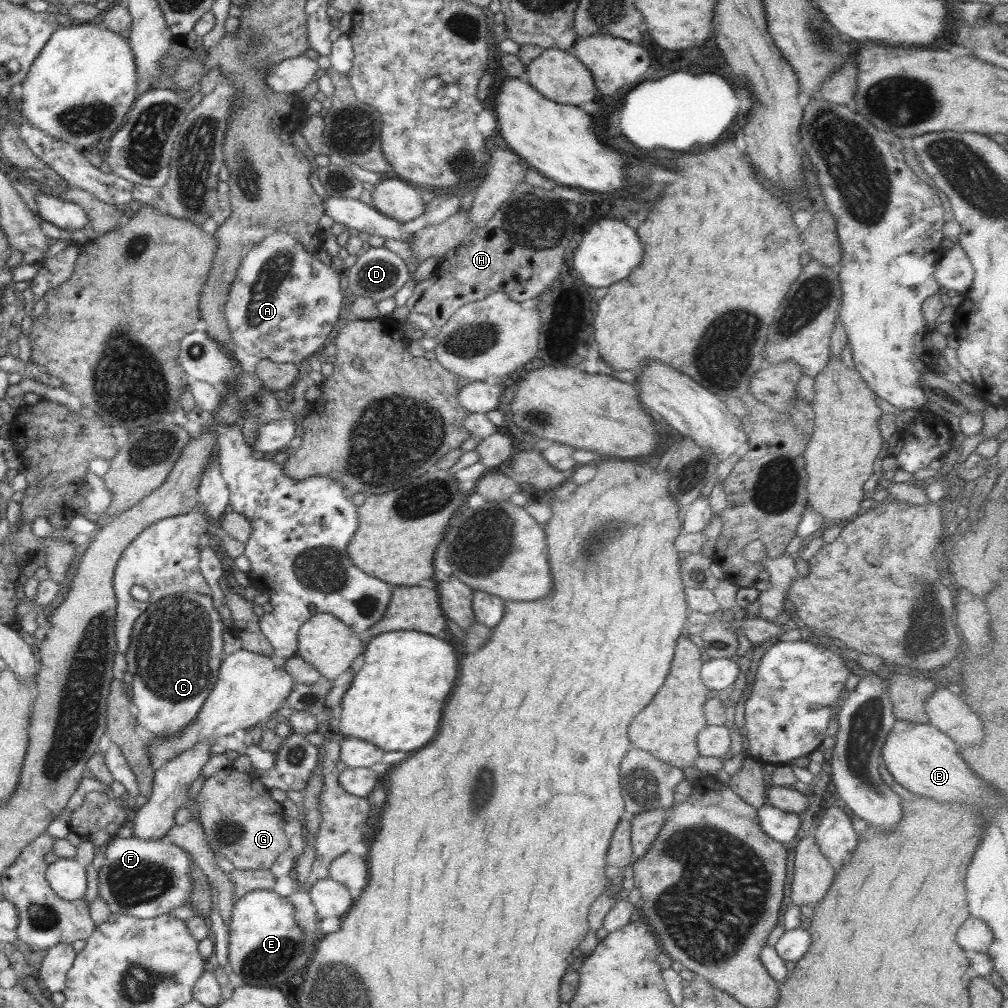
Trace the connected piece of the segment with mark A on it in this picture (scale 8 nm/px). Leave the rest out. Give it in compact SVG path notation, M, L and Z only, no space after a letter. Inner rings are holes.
M271 232L268 236L264 237L264 240L260 242L260 244L257 244L250 249L250 252L248 252L242 259L236 273L236 278L231 283L229 297L227 298L224 307L231 341L244 349L246 353L252 354L260 359L270 360L271 362L276 363L294 363L299 365L304 361L304 358L308 358L310 354L314 354L316 350L322 348L322 344L326 342L328 334L334 330L334 326L336 326L336 322L338 322L338 316L340 316L340 311L342 311L342 301L344 300L344 296L340 292L341 273L337 273L331 266L316 259L314 255L315 252L309 252L308 249L304 248L304 246L293 237L293 233L288 232Z

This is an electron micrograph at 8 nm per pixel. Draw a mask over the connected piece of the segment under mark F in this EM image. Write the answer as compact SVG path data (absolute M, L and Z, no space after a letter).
M112 836L107 846L101 849L105 853L104 864L99 872L98 895L108 905L114 914L129 914L136 918L154 918L170 910L190 904L191 892L194 890L194 879L190 875L191 866L194 864L190 854L182 848L167 842L165 839L142 840L134 836L119 838Z

